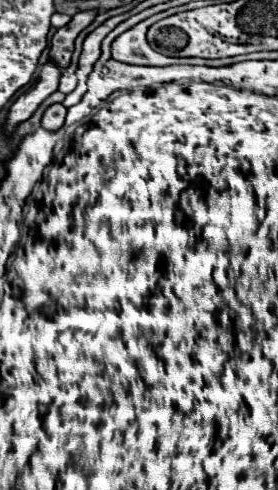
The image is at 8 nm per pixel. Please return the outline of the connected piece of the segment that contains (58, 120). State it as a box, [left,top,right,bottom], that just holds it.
[41,103,67,131]

